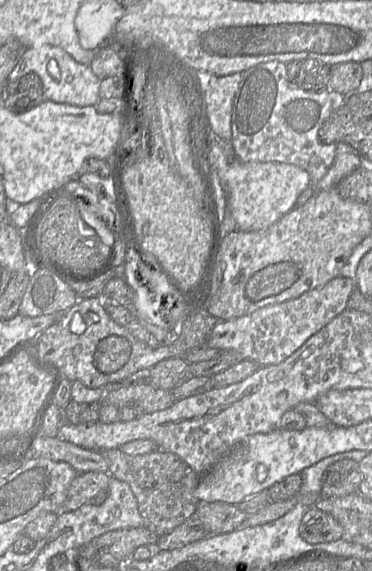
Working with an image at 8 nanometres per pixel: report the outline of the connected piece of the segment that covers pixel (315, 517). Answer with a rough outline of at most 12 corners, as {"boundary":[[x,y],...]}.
{"boundary":[[310,507],[299,533],[319,544],[341,539],[332,515]]}

